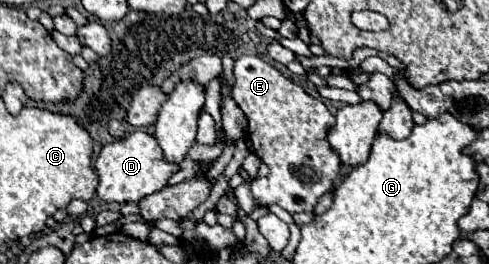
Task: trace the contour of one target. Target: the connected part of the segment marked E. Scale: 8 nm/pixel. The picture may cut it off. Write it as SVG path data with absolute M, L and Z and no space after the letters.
M243 55L233 67L233 99L247 117L247 139L253 153L269 167L265 179L253 179L251 192L261 205L277 203L289 213L311 213L317 199L339 177L341 159L327 135L335 125L329 109L287 79L259 55Z

